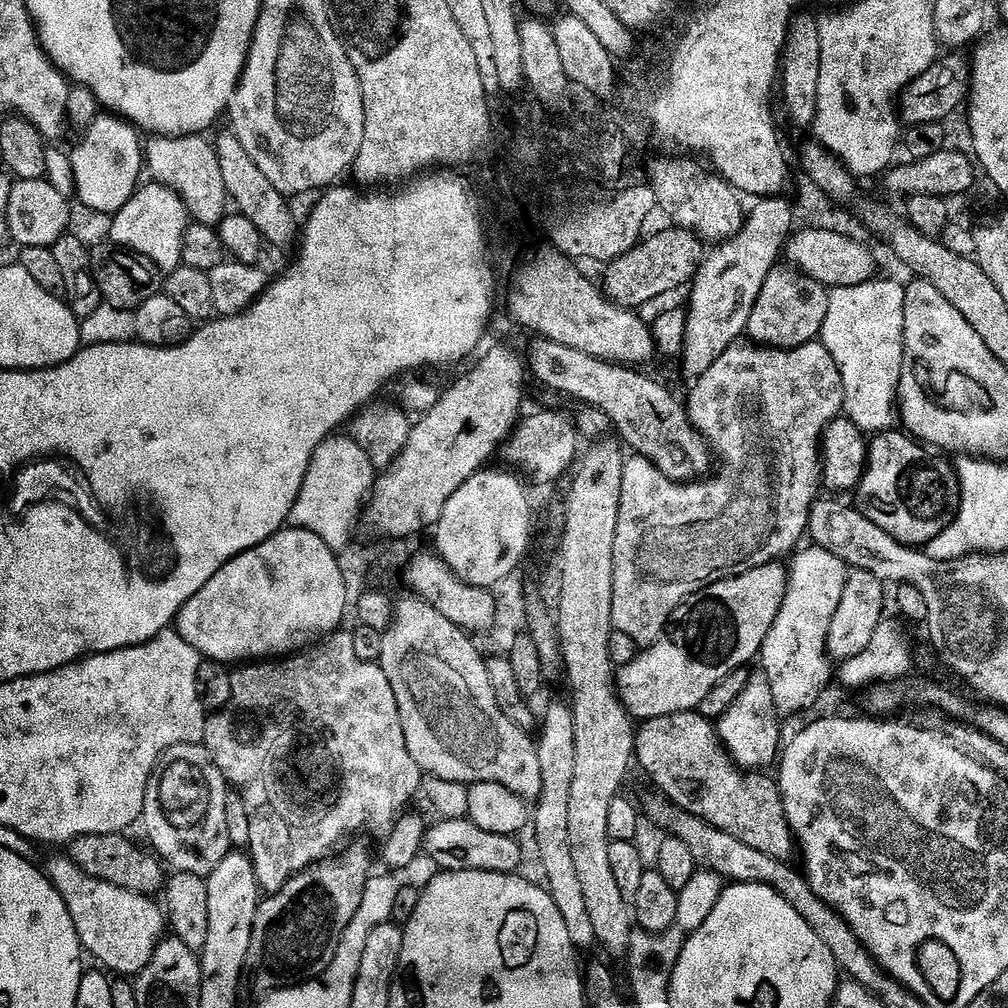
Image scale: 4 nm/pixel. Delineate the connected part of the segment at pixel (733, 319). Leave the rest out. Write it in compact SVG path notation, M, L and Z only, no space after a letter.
M701 268L693 279L687 330L681 362L685 370L697 378L718 361L728 347L739 341L747 331L752 310L771 268Z

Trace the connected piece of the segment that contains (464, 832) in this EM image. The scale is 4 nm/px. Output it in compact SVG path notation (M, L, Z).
M467 818L462 820L437 819L424 836L423 853L434 859L441 870L461 872L462 870L482 870L483 872L506 872L516 874L521 871L520 863L524 860L524 852L520 849L516 836L490 834Z

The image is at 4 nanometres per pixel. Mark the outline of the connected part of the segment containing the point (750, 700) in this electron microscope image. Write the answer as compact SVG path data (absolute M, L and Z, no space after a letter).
M762 670L756 673L744 684L744 689L736 696L736 701L724 712L724 717L718 720L720 741L727 748L729 756L741 769L768 770L777 763L782 752L780 740L780 723L782 717L776 711L774 694L770 694L770 682Z

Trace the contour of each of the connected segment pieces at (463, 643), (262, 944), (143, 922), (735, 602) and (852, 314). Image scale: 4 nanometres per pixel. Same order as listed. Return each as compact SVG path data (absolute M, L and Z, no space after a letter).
M419 598L399 601L392 628L383 633L378 663L384 669L398 698L398 714L406 734L406 750L418 762L421 773L438 779L471 786L497 782L529 802L540 797L542 769L535 739L506 717L496 701L485 655L481 655L469 633L438 614L434 606Z
M358 848L342 860L332 859L325 858L299 872L281 892L261 899L254 918L247 967L265 993L319 980L334 962L350 918L358 914L364 887L370 879L368 852Z
M68 854L54 857L49 862L48 868L46 867L46 875L58 890L58 894L62 894L62 898L66 902L66 910L70 910L70 918L74 918L74 930L78 930L81 949L87 955L89 952L98 963L105 964L105 966L100 966L107 969L109 973L117 972L117 977L135 978L139 976L140 971L152 960L157 946L159 946L162 937L165 935L165 909L161 905L159 908L155 904L157 901L151 896L139 896L137 892L119 888L110 882L102 882L98 878L86 874L72 861L71 855Z
M780 562L758 566L741 576L711 584L708 589L693 593L688 600L683 600L674 610L668 629L658 642L643 649L628 665L616 674L616 690L624 702L624 708L637 721L643 722L662 718L666 714L679 712L695 712L700 703L727 678L731 672L739 670L760 655L760 647L766 642L766 634L770 634L770 626L774 626L774 618L778 618L778 610L784 601L788 589L789 569Z
M877 278L830 292L829 310L819 339L841 372L843 411L864 434L889 431L898 420L896 391L904 352L904 289L905 285L896 280Z

